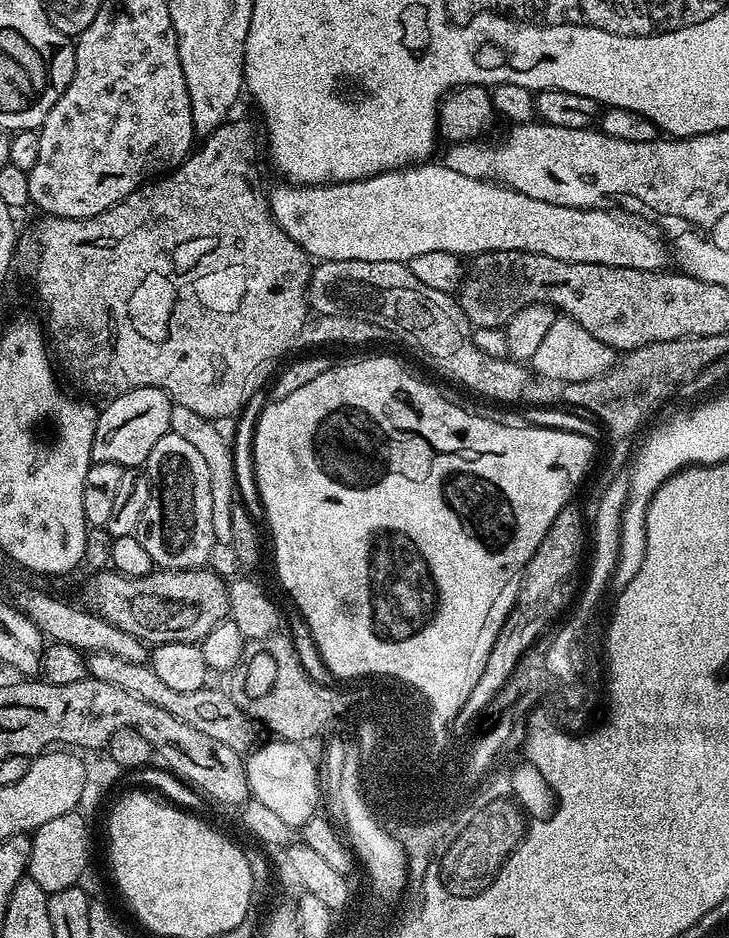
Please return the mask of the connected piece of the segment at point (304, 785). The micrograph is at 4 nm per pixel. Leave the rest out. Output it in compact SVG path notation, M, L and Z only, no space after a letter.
M279 738L269 739L269 744L261 743L260 752L252 750L247 753L246 767L248 770L248 790L251 799L262 802L269 810L274 810L283 822L290 827L299 829L317 815L322 798L322 776L316 773L316 764L308 757L307 747L291 740Z

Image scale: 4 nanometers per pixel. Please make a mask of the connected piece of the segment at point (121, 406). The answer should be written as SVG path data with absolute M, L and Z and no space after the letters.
M135 388L111 397L105 404L108 405L99 409L96 418L93 461L114 462L122 469L147 465L150 450L170 430L172 399L160 388Z

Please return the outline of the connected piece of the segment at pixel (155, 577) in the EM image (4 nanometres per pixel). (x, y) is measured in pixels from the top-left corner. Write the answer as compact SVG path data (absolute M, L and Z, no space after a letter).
M210 567L170 572L154 570L145 576L100 572L88 584L87 607L106 622L126 630L149 645L166 642L199 644L223 620L229 619L228 584Z

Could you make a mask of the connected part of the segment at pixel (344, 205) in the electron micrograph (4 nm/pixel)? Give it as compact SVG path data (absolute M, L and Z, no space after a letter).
M443 162L432 163L410 164L406 168L395 168L392 172L361 180L347 180L341 184L280 182L273 192L267 193L268 206L280 229L317 261L407 262L418 258L418 254L430 254L434 250L453 252L461 258L471 258L482 252L533 252L546 254L546 258L558 258L562 262L586 262L622 266L626 270L658 272L670 260L665 241L655 231L647 232L644 229L647 227L631 215L617 214L607 208L575 208L542 202L515 192L503 183L466 178L466 174L450 170Z

